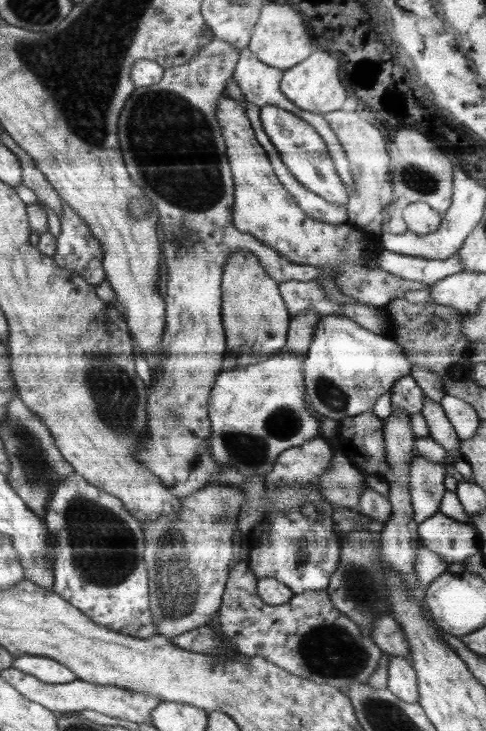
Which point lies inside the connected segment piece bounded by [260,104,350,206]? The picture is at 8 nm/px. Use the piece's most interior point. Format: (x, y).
(304, 152)

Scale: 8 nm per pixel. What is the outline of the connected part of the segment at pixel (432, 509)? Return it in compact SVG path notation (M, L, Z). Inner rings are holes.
M414 456L414 459L412 459L412 464L410 465L410 498L413 506L413 519L418 524L439 512L442 497L447 491L443 483L445 469L444 465L432 462L424 457Z

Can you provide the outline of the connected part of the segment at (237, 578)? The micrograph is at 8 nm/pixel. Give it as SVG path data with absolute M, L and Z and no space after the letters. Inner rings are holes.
M242 555L229 570L226 588L219 607L222 632L234 642L237 653L251 657L260 655L286 670L289 674L306 678L317 684L336 688L350 688L352 684L366 684L376 669L383 652L373 643L372 638L362 636L358 624L337 610L330 601L326 590L304 591L295 594L284 605L265 604L256 594L259 580L249 568L248 555Z

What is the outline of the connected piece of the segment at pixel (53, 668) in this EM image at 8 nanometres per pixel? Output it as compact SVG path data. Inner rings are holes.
M22 655L13 660L12 667L46 684L66 684L77 679L70 668L48 656Z

